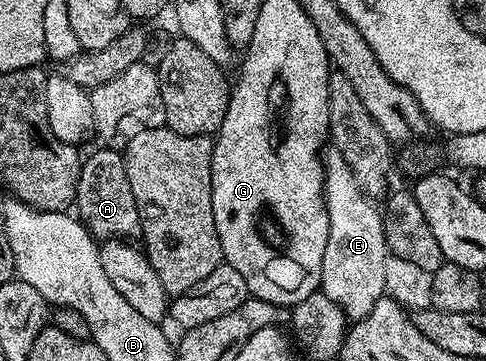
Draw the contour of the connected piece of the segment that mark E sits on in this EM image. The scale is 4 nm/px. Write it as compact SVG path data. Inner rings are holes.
M336 149L324 152L325 165L325 204L329 228L327 229L327 249L323 249L323 269L321 270L320 294L327 296L335 305L341 307L346 320L356 321L367 317L375 305L385 295L385 282L383 281L383 265L389 255L389 247L385 243L383 233L382 212L372 198L366 195L359 181L355 181L355 173L351 173L351 165L343 161L343 157Z

